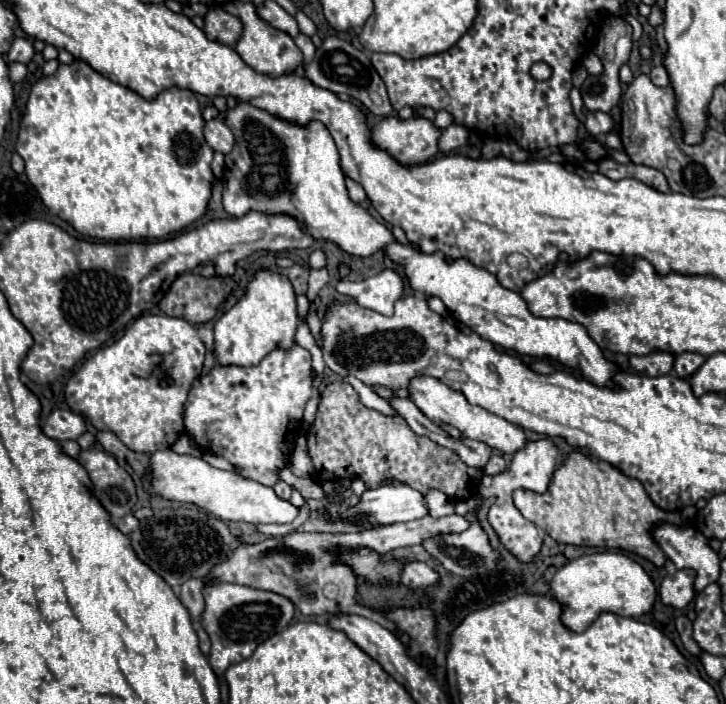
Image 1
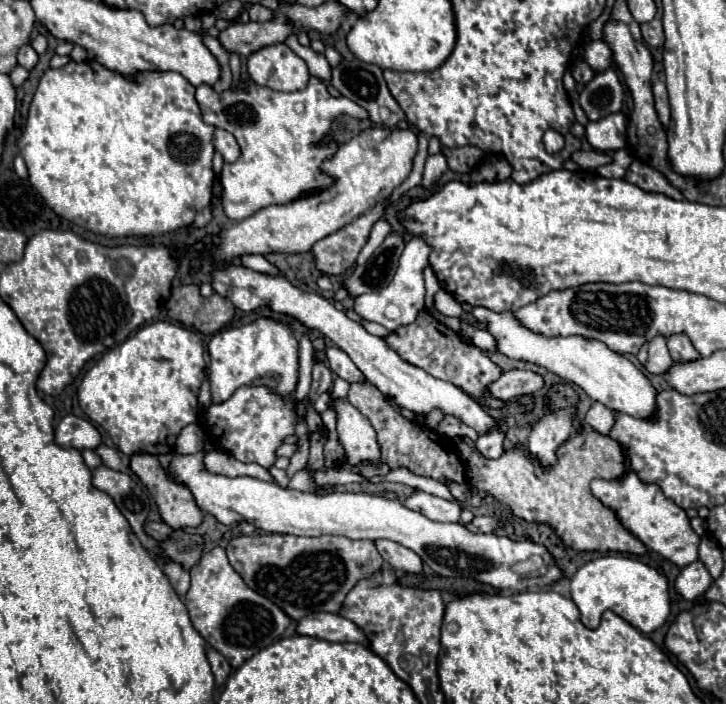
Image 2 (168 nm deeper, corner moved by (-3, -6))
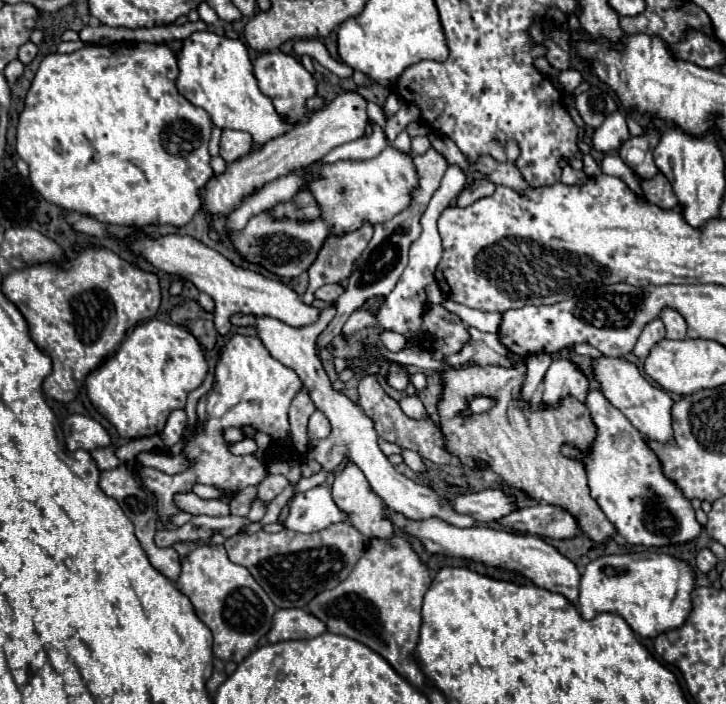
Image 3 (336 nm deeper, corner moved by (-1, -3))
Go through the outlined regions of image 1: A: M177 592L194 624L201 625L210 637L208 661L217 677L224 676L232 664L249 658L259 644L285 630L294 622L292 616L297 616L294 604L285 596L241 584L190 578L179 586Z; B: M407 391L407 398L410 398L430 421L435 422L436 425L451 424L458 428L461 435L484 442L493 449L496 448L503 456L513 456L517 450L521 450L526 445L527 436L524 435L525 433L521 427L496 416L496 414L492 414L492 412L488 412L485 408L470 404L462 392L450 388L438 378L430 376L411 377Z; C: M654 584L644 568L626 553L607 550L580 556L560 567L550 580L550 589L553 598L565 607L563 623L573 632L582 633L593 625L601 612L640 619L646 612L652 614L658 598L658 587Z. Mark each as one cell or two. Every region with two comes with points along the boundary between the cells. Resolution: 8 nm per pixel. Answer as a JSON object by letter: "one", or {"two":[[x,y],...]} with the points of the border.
{"A":{"two":[[204,580],[201,588],[204,608],[198,623]]},"B":"one","C":"one"}

